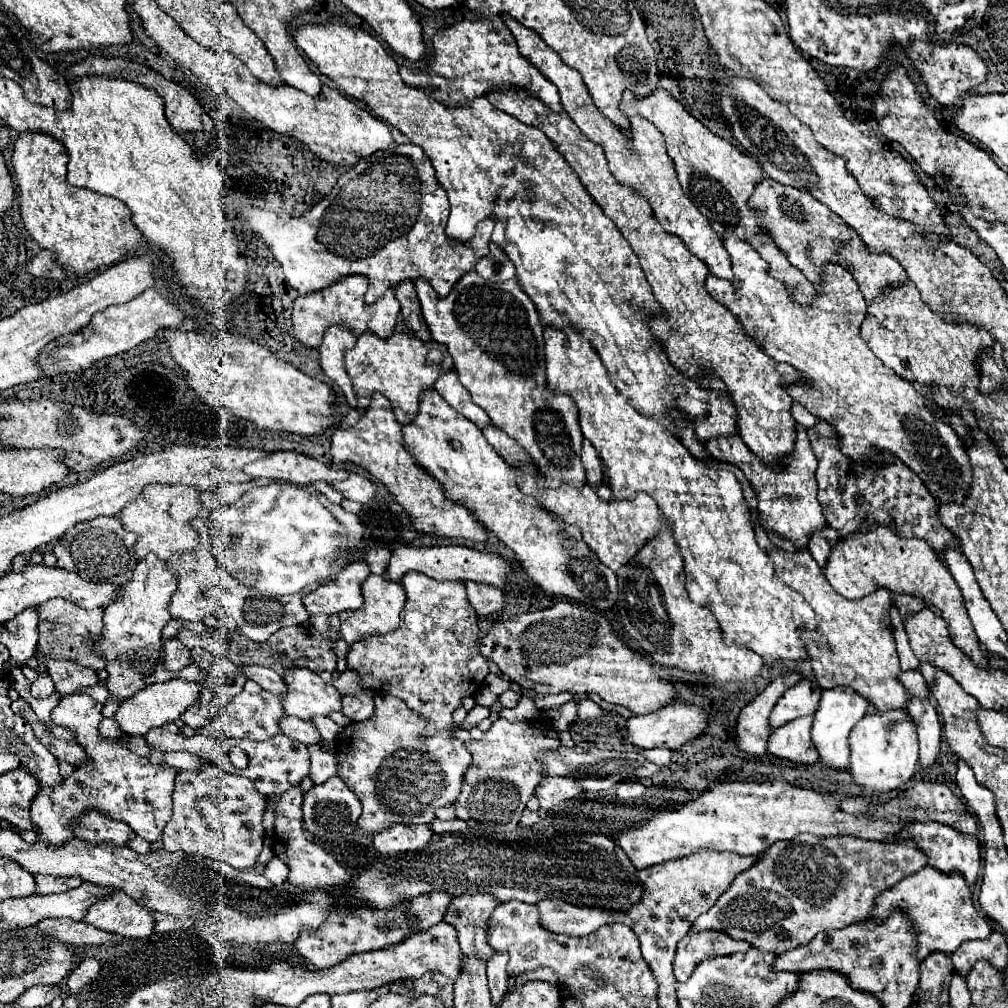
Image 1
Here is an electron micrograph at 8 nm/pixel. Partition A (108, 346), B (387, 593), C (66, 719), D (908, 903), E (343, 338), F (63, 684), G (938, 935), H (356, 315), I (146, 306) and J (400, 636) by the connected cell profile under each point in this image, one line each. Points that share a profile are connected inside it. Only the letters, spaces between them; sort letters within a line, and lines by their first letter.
A I
B
C
D G
E
F
H
J

